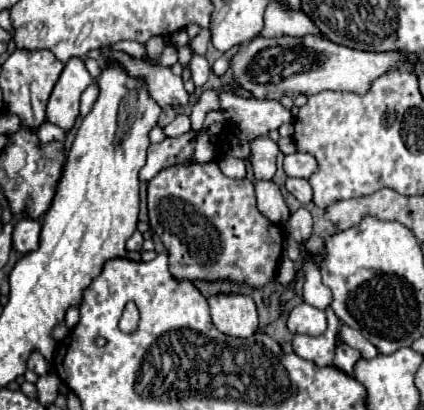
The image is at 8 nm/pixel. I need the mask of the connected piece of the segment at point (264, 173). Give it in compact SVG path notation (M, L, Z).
M255 138L251 142L251 164L257 180L271 180L275 174L275 156L280 152L276 142L269 138Z

